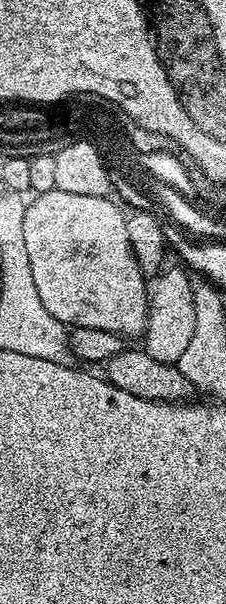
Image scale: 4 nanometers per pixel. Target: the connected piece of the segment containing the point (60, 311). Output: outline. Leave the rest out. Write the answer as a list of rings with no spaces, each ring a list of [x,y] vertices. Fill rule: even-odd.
[[[51,190],[34,195],[27,206],[27,214],[23,218],[23,239],[27,245],[27,258],[31,258],[31,278],[35,278],[35,290],[39,290],[39,299],[47,306],[47,314],[51,314],[59,323],[78,328],[91,326],[91,330],[111,330],[122,338],[140,337],[145,330],[149,317],[149,292],[147,277],[141,273],[139,262],[131,250],[131,242],[127,238],[127,216],[112,204],[109,196],[92,196],[91,194],[67,194],[67,190]]]

